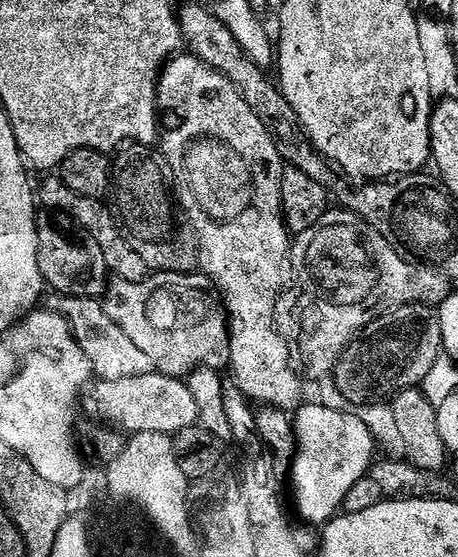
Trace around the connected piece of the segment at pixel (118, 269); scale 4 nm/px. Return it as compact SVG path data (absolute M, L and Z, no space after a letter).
M58 177L45 180L40 187L38 184L37 199L42 206L44 203L51 211L60 211L63 215L72 215L95 238L92 239L94 246L101 249L101 253L107 262L108 272L112 276L124 279L125 281L141 281L147 278L149 268L145 260L143 260L142 250L136 249L127 242L127 236L120 231L119 224L116 223L110 206L106 202L79 196L72 189L69 189L68 185L63 184Z

